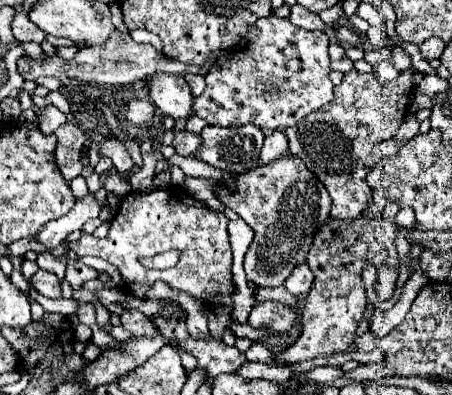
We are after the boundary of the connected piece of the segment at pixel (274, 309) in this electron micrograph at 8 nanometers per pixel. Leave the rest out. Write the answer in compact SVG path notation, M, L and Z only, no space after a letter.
M265 301L265 303L255 303L249 315L249 323L259 327L259 325L269 325L277 333L285 333L293 327L293 323L299 317L299 307L289 307L279 301Z

